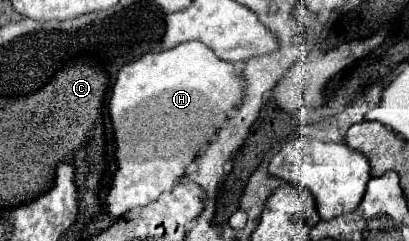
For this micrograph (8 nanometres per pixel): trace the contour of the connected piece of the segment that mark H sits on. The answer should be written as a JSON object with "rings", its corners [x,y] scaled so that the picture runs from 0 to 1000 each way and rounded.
{"rings":[[[484,170],[440,178],[411,212],[362,220],[337,253],[303,270],[289,295],[289,328],[274,361],[264,461],[284,585],[284,710],[274,726],[269,784],[259,801],[259,884],[269,900],[298,900],[328,859],[362,851],[435,768],[455,693],[479,660],[479,627],[504,610],[523,577],[528,544],[553,502],[553,461],[587,436],[597,394],[597,336],[572,295],[567,261],[538,253],[518,203]]]}

